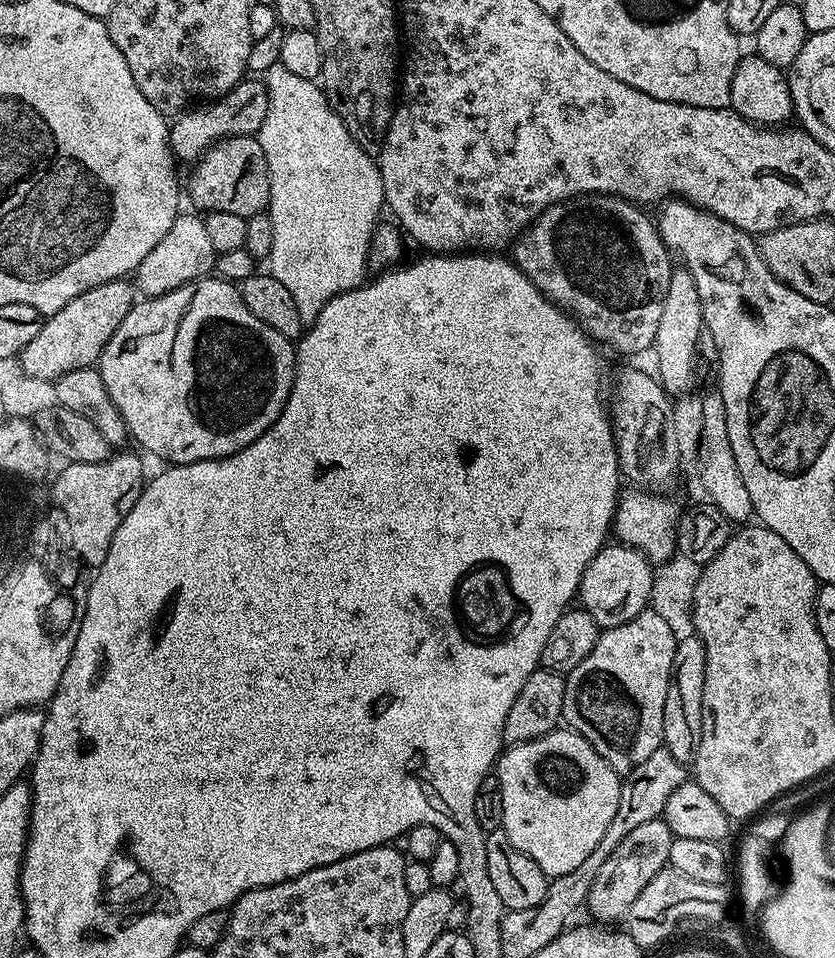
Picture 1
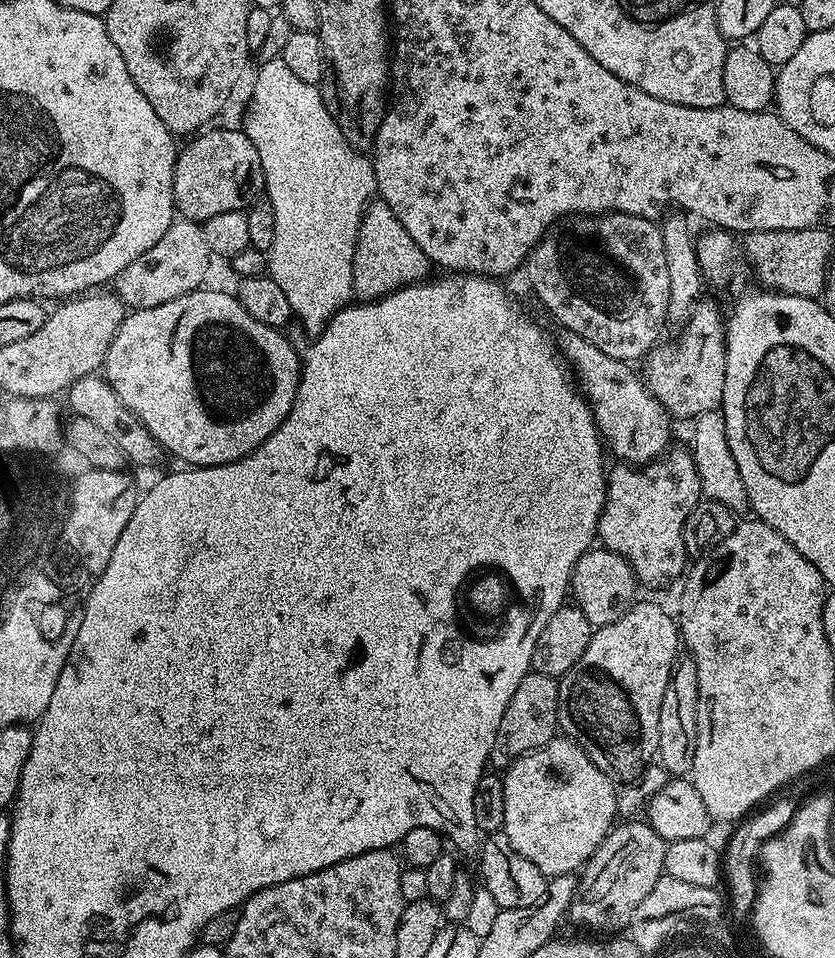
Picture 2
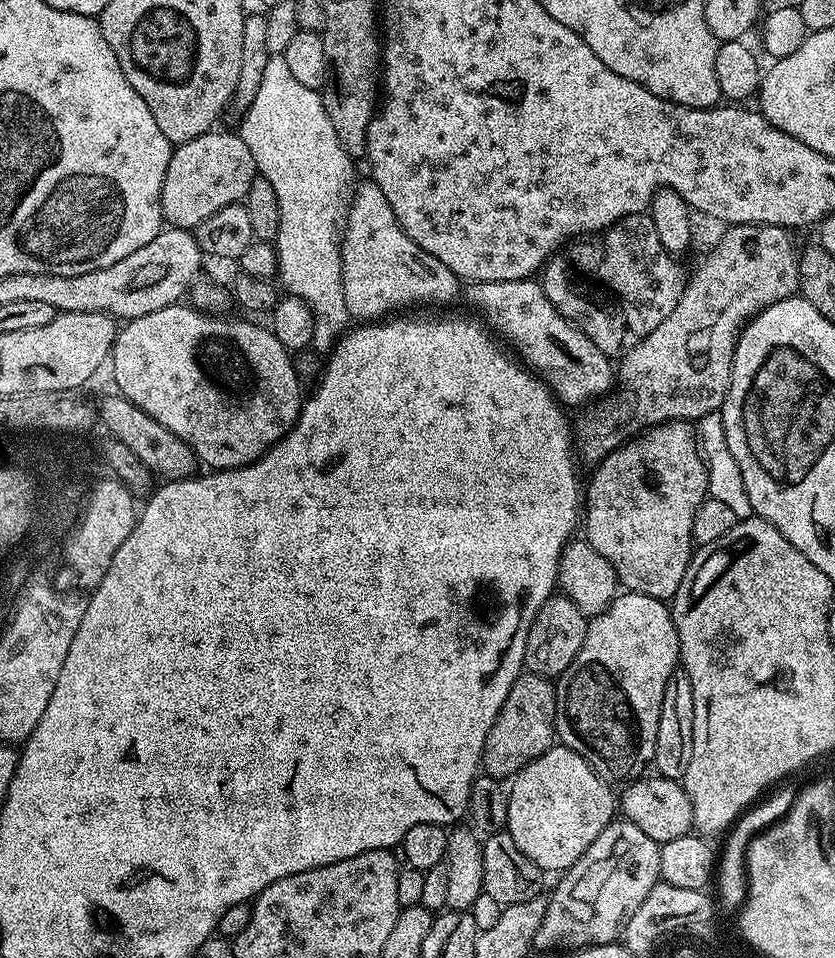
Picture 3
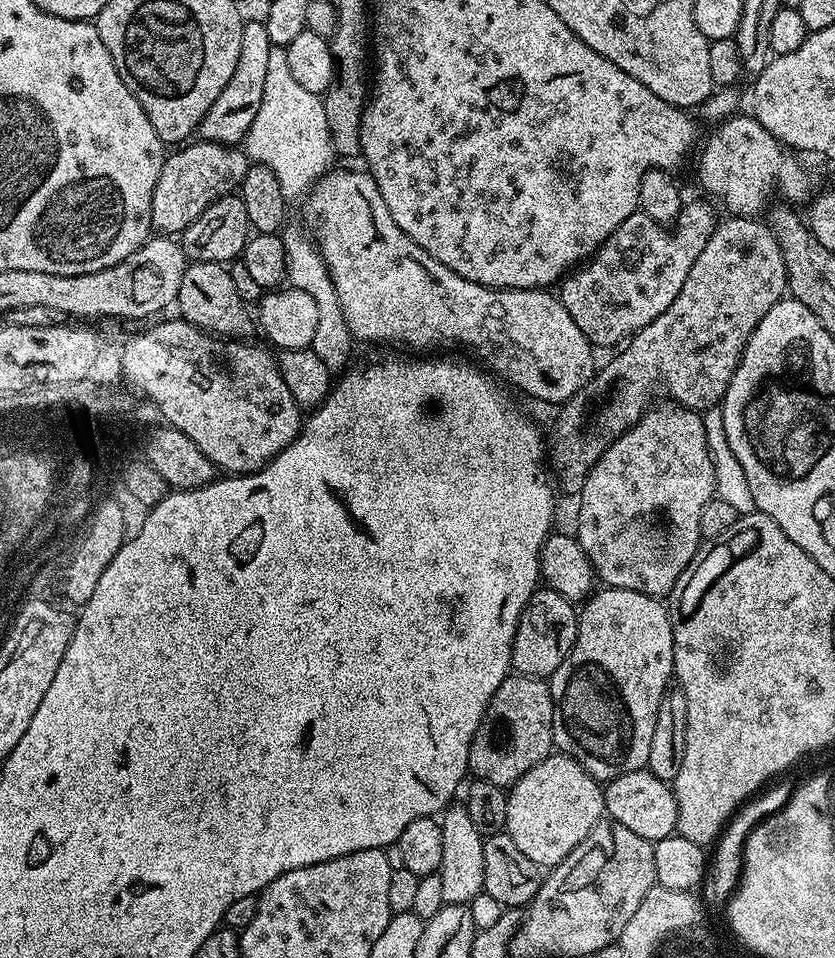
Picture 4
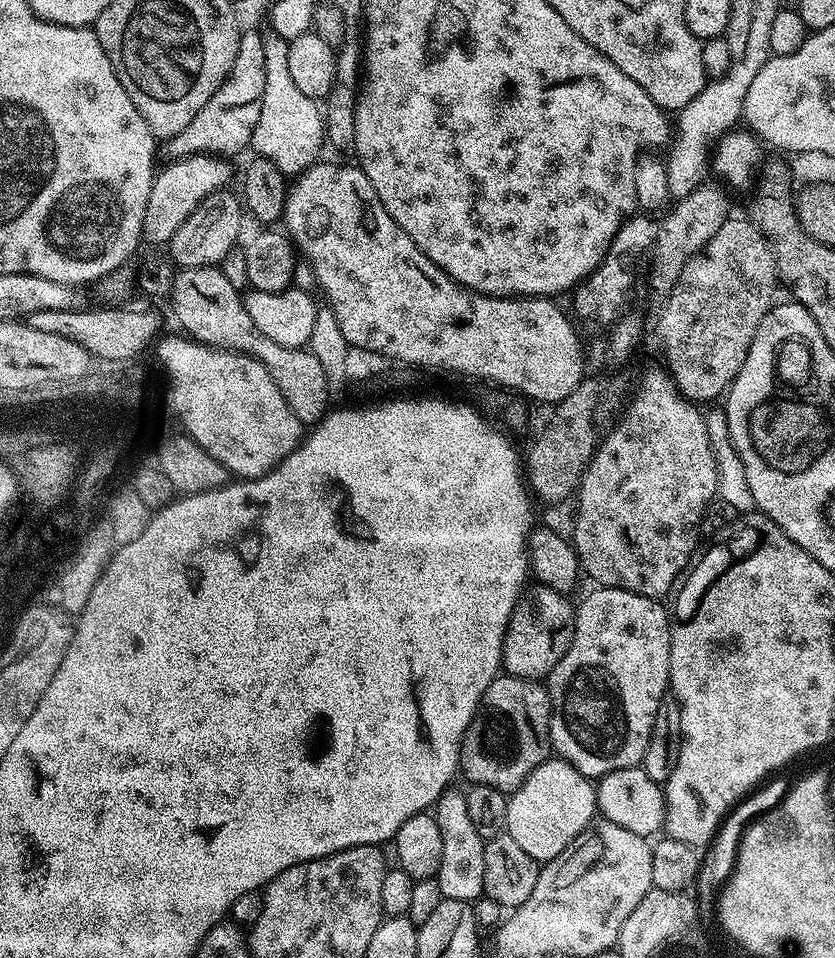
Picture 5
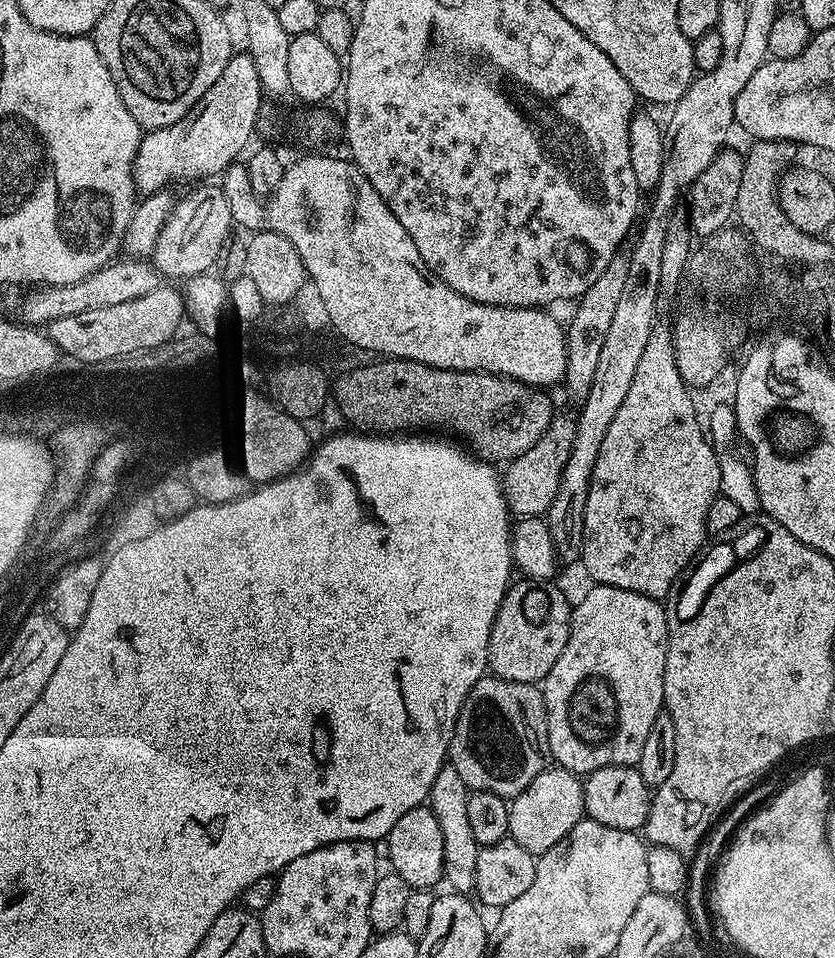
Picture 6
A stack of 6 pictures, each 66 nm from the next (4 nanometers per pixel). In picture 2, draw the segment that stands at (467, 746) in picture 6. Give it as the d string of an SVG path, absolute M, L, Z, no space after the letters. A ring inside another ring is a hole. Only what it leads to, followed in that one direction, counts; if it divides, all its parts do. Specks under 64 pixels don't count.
M535 670L529 671L522 682L518 682L518 690L514 690L514 698L510 698L510 706L506 706L506 714L502 714L502 722L498 725L498 734L494 738L491 763L497 764L500 770L507 769L519 756L546 746L557 735L558 690L557 677L547 676Z

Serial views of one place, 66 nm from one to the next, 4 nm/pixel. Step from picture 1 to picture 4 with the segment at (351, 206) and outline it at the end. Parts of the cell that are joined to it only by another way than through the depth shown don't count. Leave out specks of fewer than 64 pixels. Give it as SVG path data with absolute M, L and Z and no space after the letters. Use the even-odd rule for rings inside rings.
M273 46L270 50L266 86L262 89L262 106L258 106L258 114L254 114L254 122L242 144L249 161L274 170L274 176L278 178L282 194L288 202L292 202L295 196L303 197L333 167L332 139L326 126L323 99L310 94L310 90L304 89L294 79L283 47ZM307 235L283 237L286 250L286 262L288 263L287 283L293 288L302 290L318 306L318 330L312 335L312 352L318 354L318 358L328 368L332 368L334 358L332 356L348 356L354 347L354 341L350 330L346 326L346 320L342 318L342 310L338 306L338 294L334 290L334 282L328 277L328 267L315 243Z

